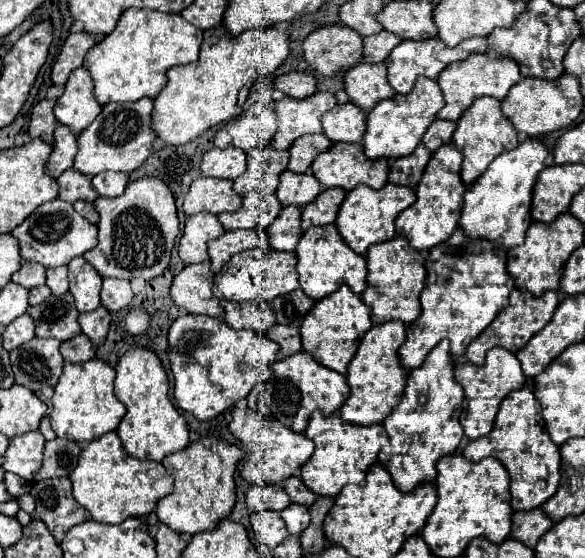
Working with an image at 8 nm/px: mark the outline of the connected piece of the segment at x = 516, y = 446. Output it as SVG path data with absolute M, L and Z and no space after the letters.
M527 379L527 385L521 391L509 393L507 399L501 403L493 431L487 437L469 441L461 449L461 453L469 461L495 457L497 461L503 463L503 467L511 477L509 493L511 493L513 511L529 511L529 509L541 507L549 497L555 495L559 487L559 479L561 479L559 447L549 439L549 433L545 431L541 407L533 397L531 379Z

